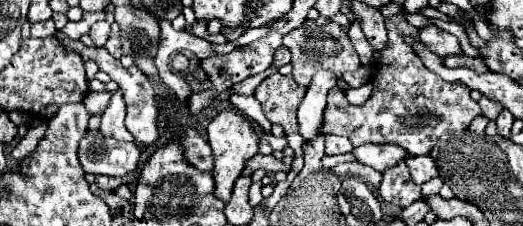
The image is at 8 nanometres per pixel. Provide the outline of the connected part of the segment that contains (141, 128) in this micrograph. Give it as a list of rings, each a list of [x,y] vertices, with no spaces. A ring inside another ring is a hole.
[[[56,32],[56,38],[62,42],[64,48],[68,50],[76,50],[84,60],[94,60],[98,62],[100,70],[106,72],[122,90],[124,90],[124,100],[126,100],[126,128],[128,132],[134,136],[134,140],[142,146],[152,146],[156,140],[158,140],[158,110],[156,110],[156,94],[154,94],[154,88],[150,84],[150,80],[136,68],[136,66],[130,66],[130,68],[124,68],[120,64],[120,60],[112,58],[108,54],[106,48],[86,48],[80,40],[70,40],[68,36],[64,36],[62,32]]]

